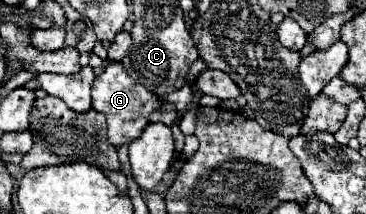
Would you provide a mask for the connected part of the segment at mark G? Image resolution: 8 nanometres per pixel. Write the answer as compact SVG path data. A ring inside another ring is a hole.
M119 62L107 64L103 74L95 76L91 98L93 98L93 110L101 112L107 118L107 140L115 150L137 140L141 136L143 128L147 126L151 112L155 112L163 106L163 98L149 92L143 84L133 82Z

